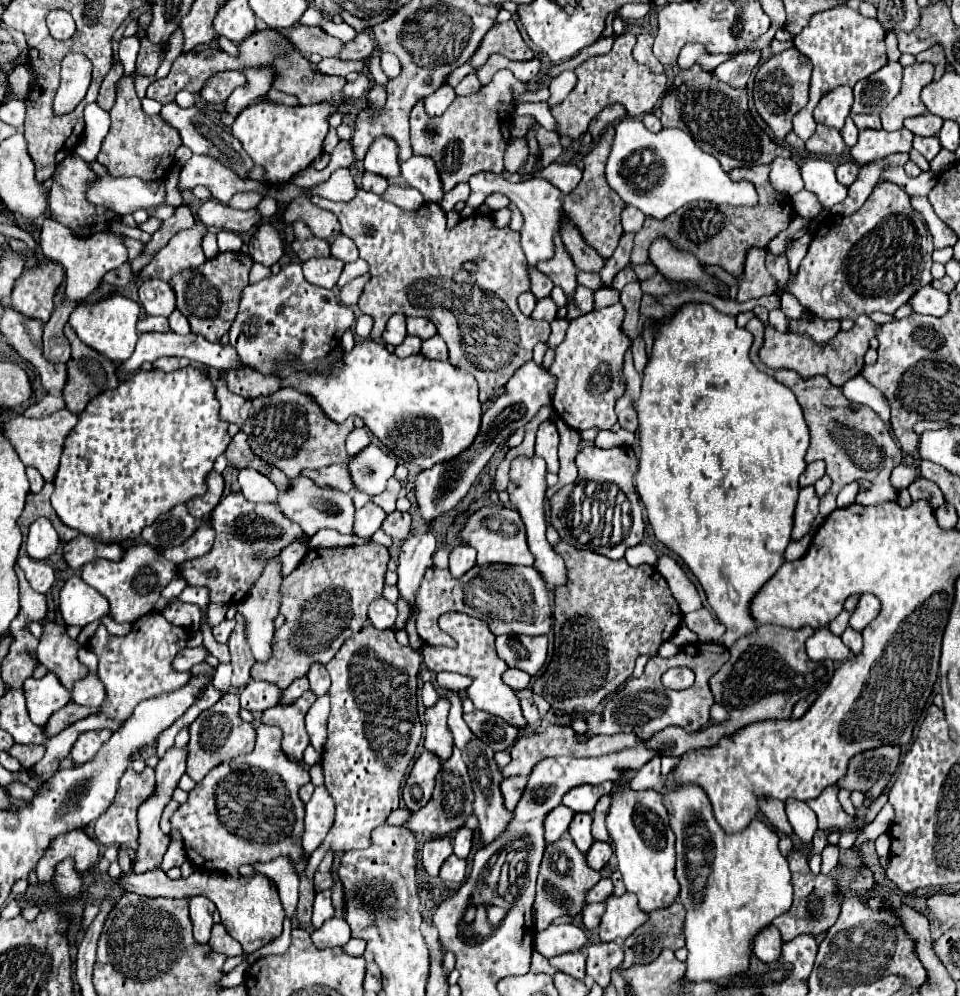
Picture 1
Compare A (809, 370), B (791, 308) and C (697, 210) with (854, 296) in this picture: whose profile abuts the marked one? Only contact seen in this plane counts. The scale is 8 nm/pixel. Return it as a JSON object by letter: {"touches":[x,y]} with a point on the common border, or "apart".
{"A":{"touches":[861,315]},"B":{"touches":[799,301]},"C":{"touches":[746,254]}}

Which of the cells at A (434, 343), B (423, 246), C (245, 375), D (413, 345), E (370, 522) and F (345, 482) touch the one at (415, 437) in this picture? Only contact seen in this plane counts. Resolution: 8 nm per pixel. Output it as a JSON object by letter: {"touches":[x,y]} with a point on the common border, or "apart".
{"A":{"touches":[432,358]},"B":{"touches":[471,374]},"C":{"touches":[277,378]},"D":{"touches":[406,356]},"E":"apart","F":"apart"}

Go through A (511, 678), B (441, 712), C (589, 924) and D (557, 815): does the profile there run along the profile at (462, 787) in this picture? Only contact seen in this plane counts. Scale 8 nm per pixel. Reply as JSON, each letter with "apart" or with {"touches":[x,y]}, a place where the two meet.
{"A":"apart","B":{"touches":[450,756]},"C":"apart","D":"apart"}

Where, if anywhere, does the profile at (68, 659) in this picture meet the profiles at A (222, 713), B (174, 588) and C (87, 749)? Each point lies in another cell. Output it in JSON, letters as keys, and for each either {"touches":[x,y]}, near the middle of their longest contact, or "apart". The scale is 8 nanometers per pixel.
{"A":"apart","B":"apart","C":"apart"}

